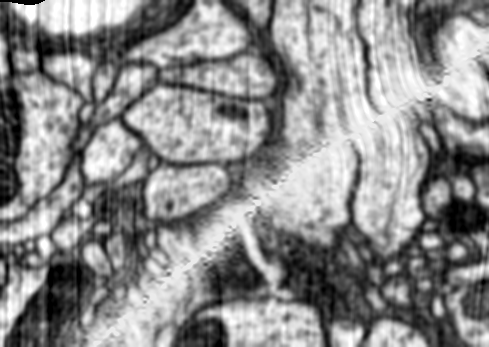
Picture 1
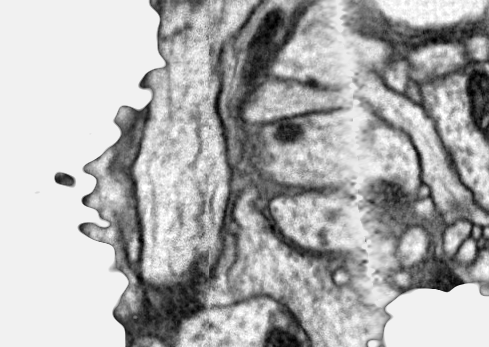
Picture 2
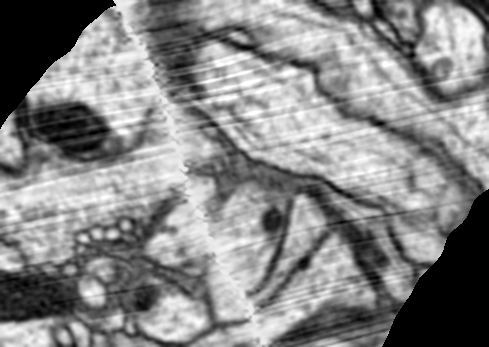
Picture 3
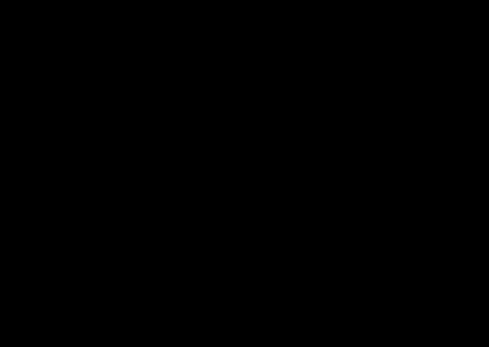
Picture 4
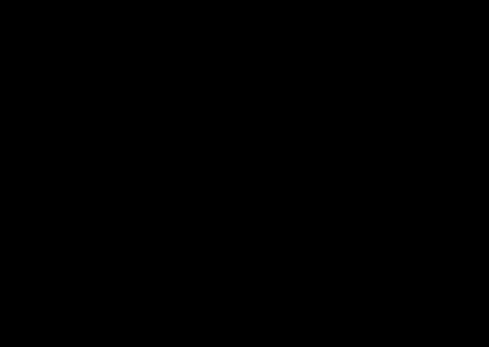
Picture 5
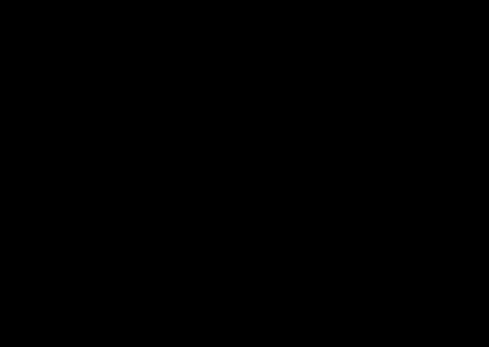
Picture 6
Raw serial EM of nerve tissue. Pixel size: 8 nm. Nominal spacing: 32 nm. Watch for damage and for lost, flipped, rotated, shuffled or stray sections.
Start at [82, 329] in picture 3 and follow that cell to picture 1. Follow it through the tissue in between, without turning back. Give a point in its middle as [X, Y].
[44, 247]

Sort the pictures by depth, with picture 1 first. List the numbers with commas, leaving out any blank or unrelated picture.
1, 3, 2

